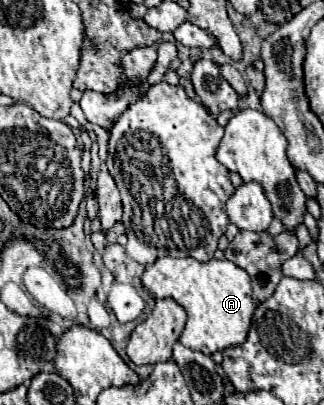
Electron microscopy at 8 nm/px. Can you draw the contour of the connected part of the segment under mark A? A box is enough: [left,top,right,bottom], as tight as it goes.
[142,257,256,355]

